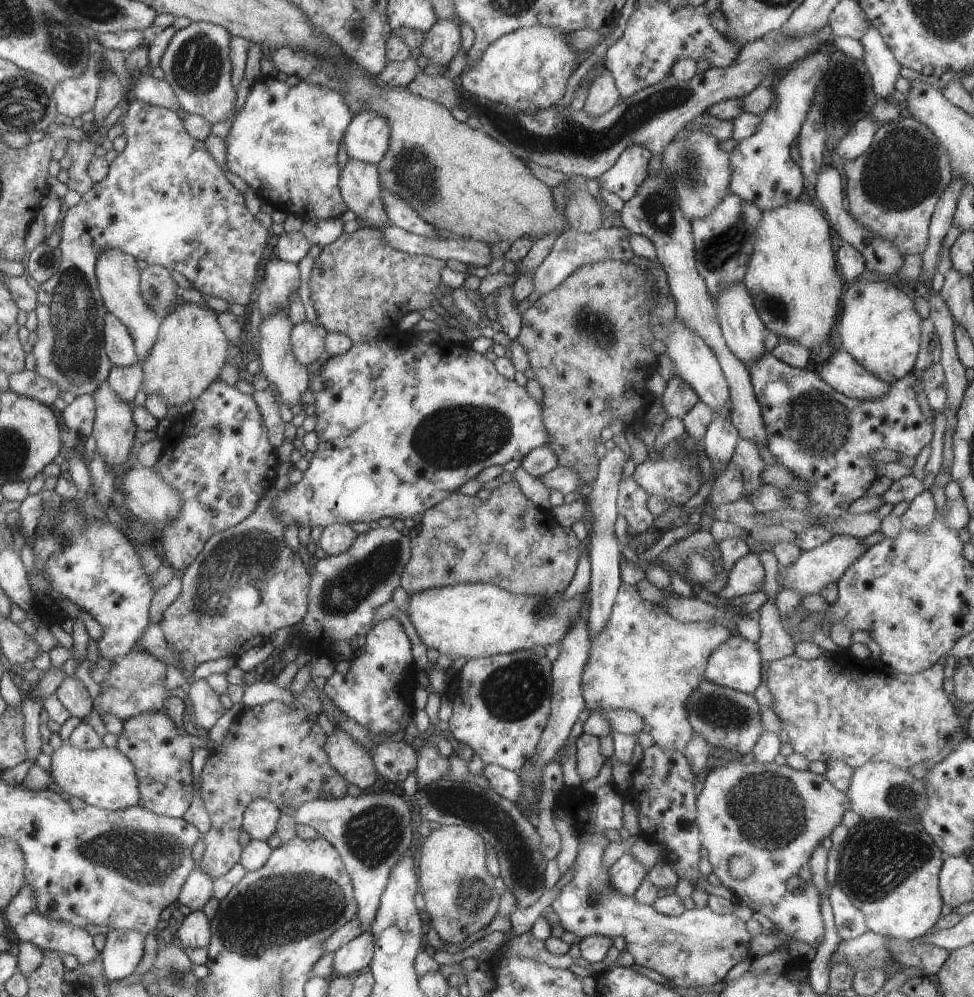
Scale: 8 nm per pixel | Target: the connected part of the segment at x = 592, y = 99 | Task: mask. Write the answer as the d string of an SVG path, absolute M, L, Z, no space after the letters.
M606 68L594 78L593 82L589 86L589 93L582 110L589 117L596 118L614 108L621 94L616 88L612 73Z

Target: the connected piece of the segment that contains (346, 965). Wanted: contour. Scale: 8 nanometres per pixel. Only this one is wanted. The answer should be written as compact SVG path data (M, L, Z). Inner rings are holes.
M364 931L336 951L333 976L348 976L354 972L360 972L371 963L374 953L374 935L372 931Z

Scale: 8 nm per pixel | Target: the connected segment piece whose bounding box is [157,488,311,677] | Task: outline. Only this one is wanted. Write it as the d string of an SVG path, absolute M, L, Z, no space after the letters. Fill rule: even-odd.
M275 488L270 489L265 496L260 500L255 512L248 515L242 522L223 530L222 532L213 534L204 545L201 553L196 557L196 560L180 574L182 581L181 593L176 600L164 609L162 618L157 621L161 626L164 638L166 639L167 645L175 652L180 658L181 673L186 677L192 677L194 670L204 664L207 660L218 660L218 658L224 658L224 656L230 656L235 660L238 660L242 654L252 654L258 650L266 642L269 641L272 633L280 628L288 628L288 626L294 626L294 624L301 623L308 608L308 591L309 584L311 581L309 573L309 564L303 562L300 556L297 556L290 550L284 543L284 533L286 527L279 521L275 511L271 508L275 505L275 498L277 497L277 490Z

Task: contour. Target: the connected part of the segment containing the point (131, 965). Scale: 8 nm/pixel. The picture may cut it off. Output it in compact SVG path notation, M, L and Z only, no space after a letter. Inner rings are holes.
M130 929L110 930L100 953L105 977L117 981L134 973L144 956L146 935Z

